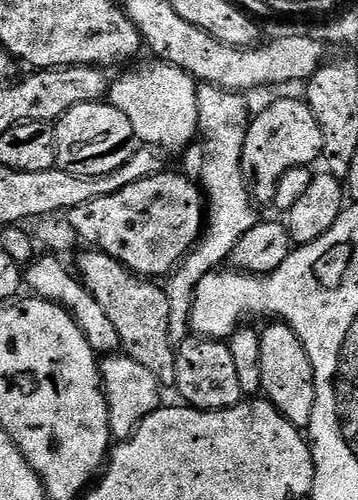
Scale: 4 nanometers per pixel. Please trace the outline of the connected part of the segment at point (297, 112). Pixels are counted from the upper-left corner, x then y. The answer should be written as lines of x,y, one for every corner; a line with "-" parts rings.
281,97
273,101
261,114
254,116
248,124
246,141
242,149
242,171
252,192
252,200
257,203
272,203
279,179
291,171
291,167
312,166
321,156
323,131
319,119
304,100

